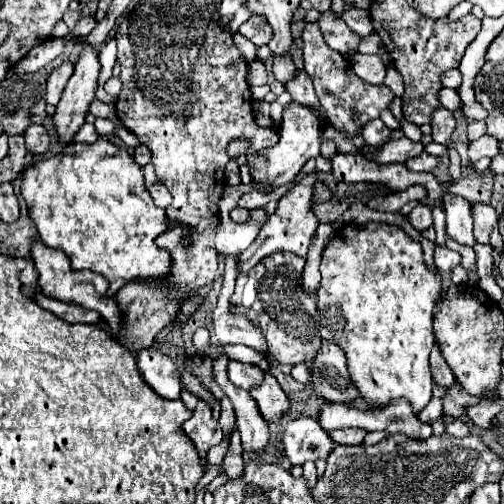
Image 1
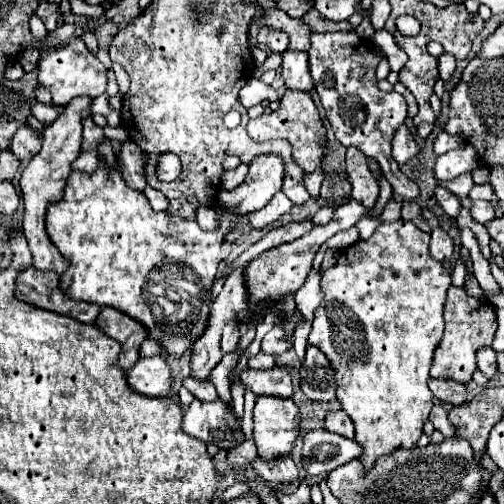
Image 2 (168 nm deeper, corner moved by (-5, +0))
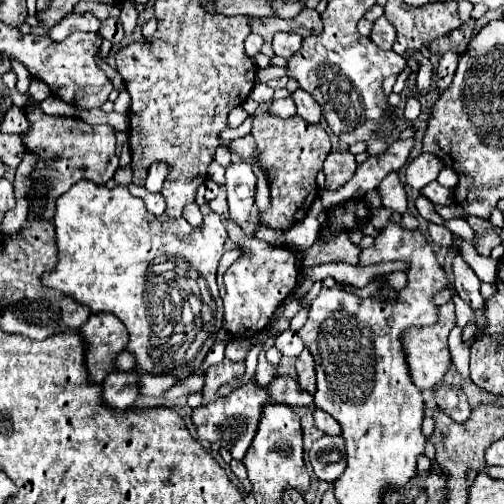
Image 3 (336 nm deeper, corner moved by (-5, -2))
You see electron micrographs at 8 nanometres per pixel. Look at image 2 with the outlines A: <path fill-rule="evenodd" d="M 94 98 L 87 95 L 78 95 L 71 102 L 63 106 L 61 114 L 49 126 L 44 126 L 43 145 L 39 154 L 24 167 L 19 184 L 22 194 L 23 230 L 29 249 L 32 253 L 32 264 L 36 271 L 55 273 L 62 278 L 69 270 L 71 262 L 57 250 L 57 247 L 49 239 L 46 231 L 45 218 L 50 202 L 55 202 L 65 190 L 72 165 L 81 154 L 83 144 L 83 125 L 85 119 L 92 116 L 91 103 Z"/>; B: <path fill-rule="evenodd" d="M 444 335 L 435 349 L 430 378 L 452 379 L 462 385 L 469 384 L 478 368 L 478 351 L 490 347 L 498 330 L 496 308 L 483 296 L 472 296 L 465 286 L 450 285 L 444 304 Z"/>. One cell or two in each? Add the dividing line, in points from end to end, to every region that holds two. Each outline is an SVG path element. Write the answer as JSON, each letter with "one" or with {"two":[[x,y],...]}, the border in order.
{"A":"one","B":"one"}

